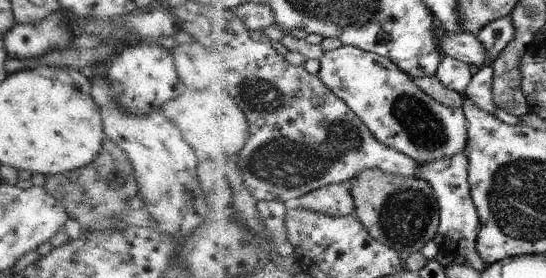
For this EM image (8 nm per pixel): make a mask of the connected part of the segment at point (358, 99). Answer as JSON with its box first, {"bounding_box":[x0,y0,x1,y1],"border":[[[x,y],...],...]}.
{"bounding_box":[319,46,469,165],"border":[[[355,46],[326,52],[319,73],[385,145],[414,157],[424,165],[462,154],[469,143],[469,122],[464,107],[451,108],[419,87],[391,58]]]}

